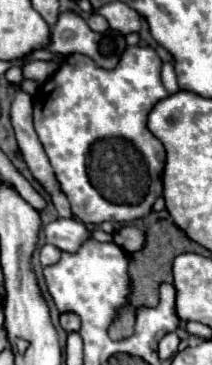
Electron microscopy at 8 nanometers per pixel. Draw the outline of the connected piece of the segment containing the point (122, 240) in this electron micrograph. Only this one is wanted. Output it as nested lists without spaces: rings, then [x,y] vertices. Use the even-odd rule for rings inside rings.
[[[126,225],[126,227],[122,227],[120,231],[114,233],[114,241],[116,241],[116,245],[122,247],[126,253],[136,253],[136,251],[140,251],[140,249],[144,247],[144,243],[146,243],[146,233],[144,233],[142,229],[134,227],[134,225],[132,225],[132,227]]]

